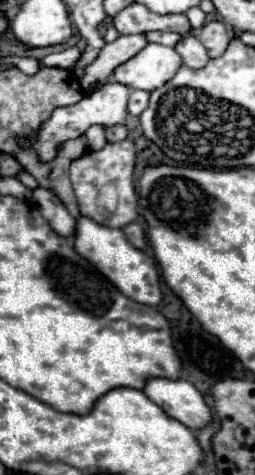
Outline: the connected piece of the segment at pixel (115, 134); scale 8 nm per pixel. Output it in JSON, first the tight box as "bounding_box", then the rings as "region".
{"bounding_box":[106,124,128,142],"region":[[[116,124],[116,126],[106,128],[106,140],[108,142],[118,142],[118,140],[124,140],[126,136],[128,136],[128,130],[122,124]]]}

